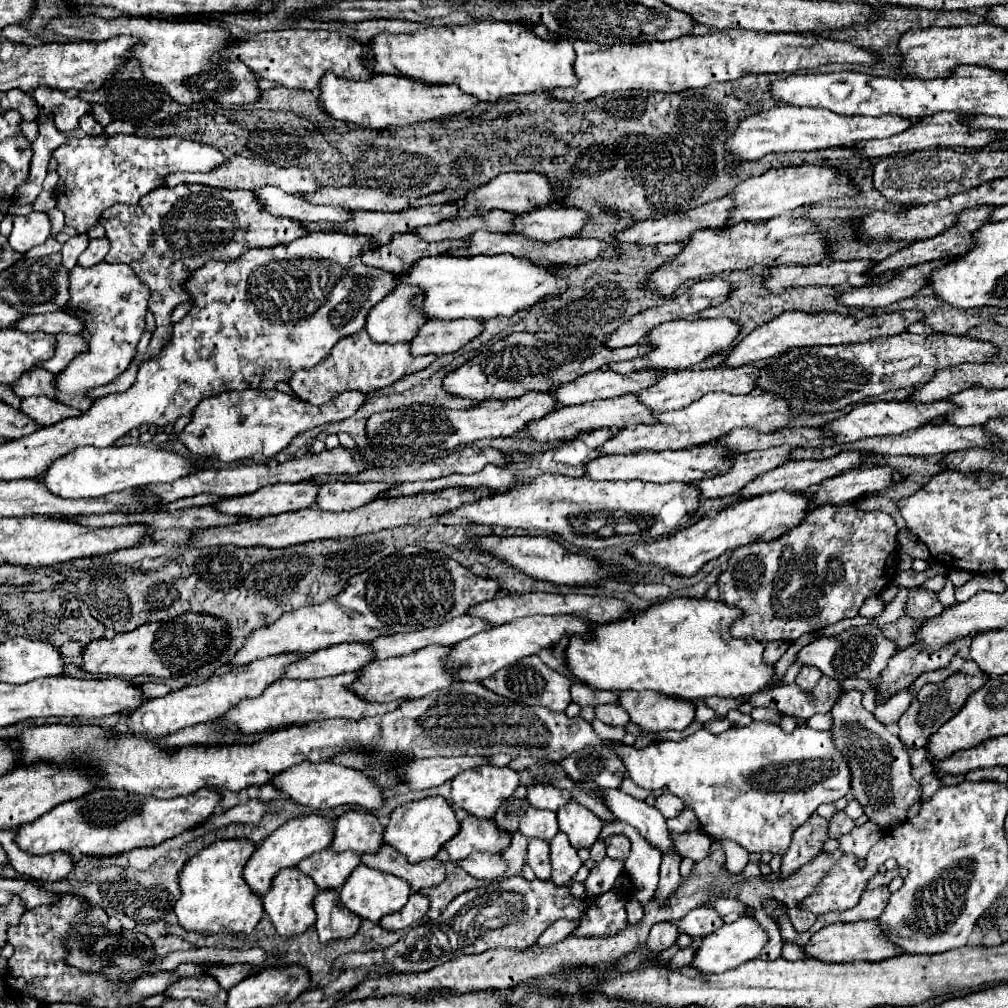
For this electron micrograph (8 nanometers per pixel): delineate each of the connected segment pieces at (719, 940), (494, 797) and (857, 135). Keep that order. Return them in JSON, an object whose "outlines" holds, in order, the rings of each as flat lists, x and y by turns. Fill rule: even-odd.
{"outlines":[[[741,916,737,922,723,924,711,936,703,938,691,966,699,968,701,972,707,972,707,974,715,974,715,972,725,972,725,970,737,968,739,964,757,958,761,954,763,946,767,944,767,940,769,940,767,932,759,926,759,922,753,916]],[[483,766,465,770,453,778,451,800,455,806,467,810,475,818,493,818,503,800,507,800,519,786,519,772,509,766]],[[777,106,773,110,749,116,741,120,735,134,727,142,727,150,741,160,757,160,771,152,811,152,839,146,853,146,863,140,889,138,893,134,909,130,917,120,903,116,841,116,825,108,811,106]]]}

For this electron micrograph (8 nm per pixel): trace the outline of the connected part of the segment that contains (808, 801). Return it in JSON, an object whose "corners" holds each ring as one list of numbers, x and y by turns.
{"corners":[[753,720,745,728,731,726,721,734,699,730,685,740,653,742,641,750,625,744,617,746,619,756,623,756,623,764,627,764,627,774,635,784,651,792,667,788,679,796,685,806,695,810,705,834,735,840,749,852,783,854,787,844,791,844,791,834,795,828,799,828,799,824,803,824,807,816,817,810,817,806,837,802,847,796,851,788,851,772,847,760,833,742,833,734,813,730,807,724,797,726,791,734,785,734,777,724]]}

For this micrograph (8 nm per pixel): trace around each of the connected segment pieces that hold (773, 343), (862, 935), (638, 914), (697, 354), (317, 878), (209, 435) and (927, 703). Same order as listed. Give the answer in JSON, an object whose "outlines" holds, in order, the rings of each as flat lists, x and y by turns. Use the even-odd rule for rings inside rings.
{"outlines":[[[903,310,903,312,883,312,873,314,865,318,855,316,841,316,835,312,823,312,823,314,803,314,803,312,785,312,783,316,777,316,775,320,763,324,757,328,757,332,751,332,727,358,725,366,739,366,739,364,751,364,761,362,771,356,779,356,783,352,789,352,791,348,803,348,803,346,833,346,833,344,849,344,849,342,865,342,879,336,895,336,907,332,907,328,923,318,923,312,919,310]],[[875,920,829,924,811,936,811,940,803,946,803,950,807,958,815,958,821,962,855,962,855,960,879,962,901,954,899,948,895,948,895,944,887,944,883,936,879,936,879,928,875,928]],[[633,897,627,899,625,909,628,915,628,922,631,924,636,924,643,917,643,908]],[[695,318,691,320,671,320,667,324,659,324,659,328,651,330,651,336,647,336,649,344,655,344,655,352,649,352,647,356,629,360,629,362,617,362,609,368,615,372,637,372,643,368,655,368,655,370,685,370,693,364,703,362,705,358,729,348,737,334,741,332,741,324,729,318]],[[331,848,315,852,313,856,307,856,297,868,313,878,319,890,329,888,341,888,343,882,349,878,349,874,361,864,361,856,355,856,355,852,343,852,335,854]],[[243,390,221,392,201,400,193,412,191,422,179,434,179,440,189,452,201,458,217,458,221,462,235,462,243,458,271,458,279,454,293,436,315,426,351,418,367,400,365,392,343,392,323,406,311,406,303,400,293,400,289,394,277,390]],[[955,672,951,674,949,678,945,678,943,682,937,682,937,684,925,684,919,694,913,698,911,706,907,708,907,712,901,716,899,720,899,740,909,748,909,750,917,750,917,748,923,748,929,740,929,736,941,728,943,722,949,720,949,716,955,716,965,700,977,692,983,684,987,682,987,674,983,672,977,672,975,676,971,674,963,674,963,672]]]}

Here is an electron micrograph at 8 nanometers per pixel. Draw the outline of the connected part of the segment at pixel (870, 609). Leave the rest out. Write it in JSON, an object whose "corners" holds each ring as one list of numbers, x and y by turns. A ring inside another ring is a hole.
{"corners":[[873,596,871,600,867,600,867,604,861,606,861,612,859,614,861,616,867,616,867,618,875,618,875,616,879,616,883,612,883,608,885,608,883,600,879,596]]}

